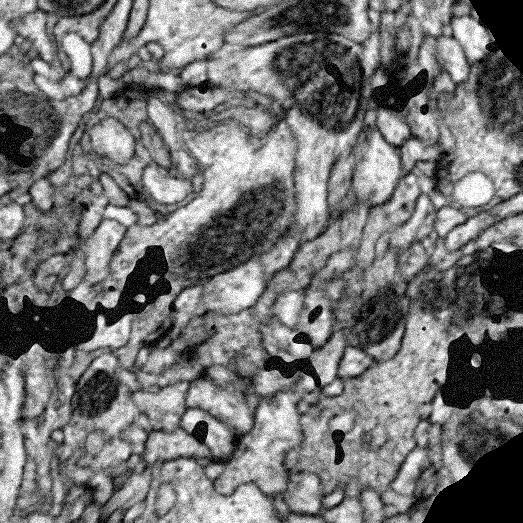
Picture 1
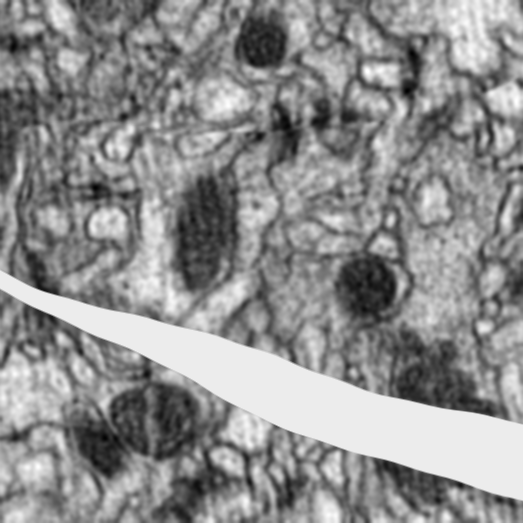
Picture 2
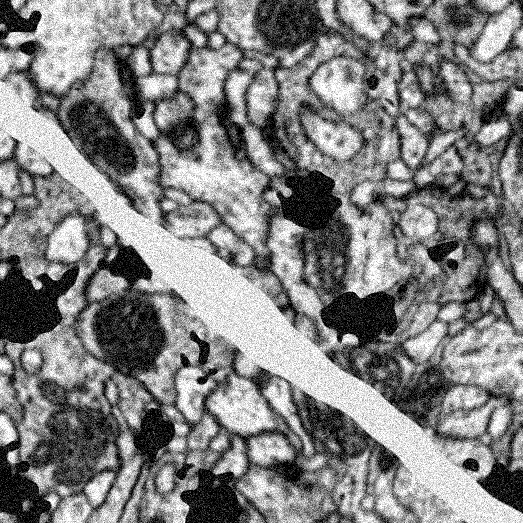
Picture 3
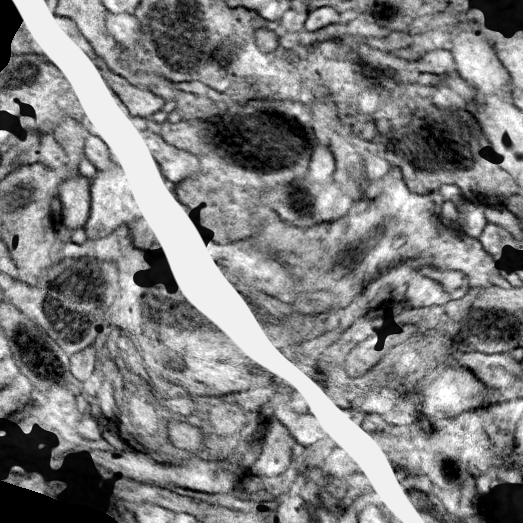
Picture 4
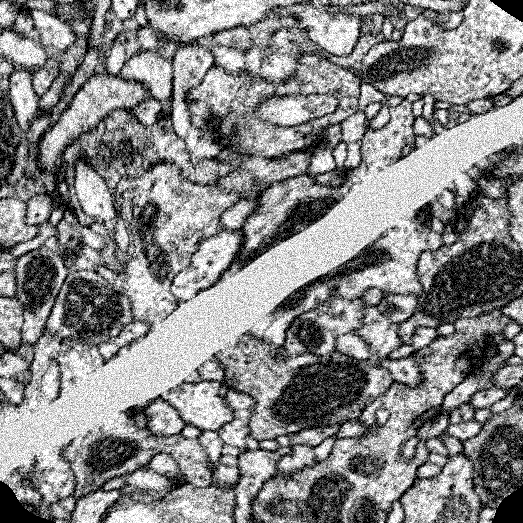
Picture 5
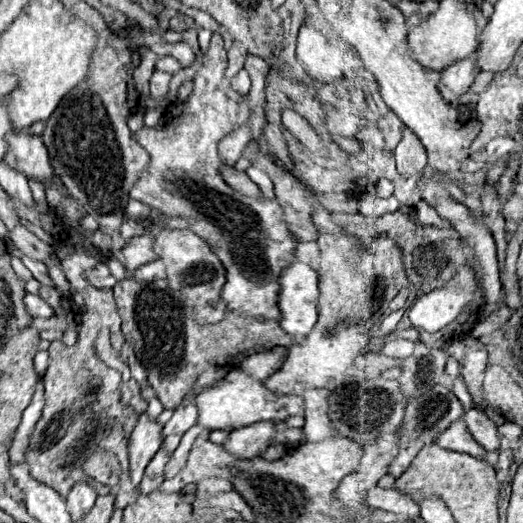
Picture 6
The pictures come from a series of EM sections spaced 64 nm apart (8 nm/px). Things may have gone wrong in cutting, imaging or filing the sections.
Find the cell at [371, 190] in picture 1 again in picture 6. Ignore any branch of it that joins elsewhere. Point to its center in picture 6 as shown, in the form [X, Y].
[235, 401]

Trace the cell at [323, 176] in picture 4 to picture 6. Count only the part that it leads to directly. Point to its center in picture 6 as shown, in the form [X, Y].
[149, 272]

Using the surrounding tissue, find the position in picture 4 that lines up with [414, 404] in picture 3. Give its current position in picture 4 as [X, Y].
[35, 345]

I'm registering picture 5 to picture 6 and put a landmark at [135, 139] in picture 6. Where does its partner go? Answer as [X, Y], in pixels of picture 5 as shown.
[442, 248]

